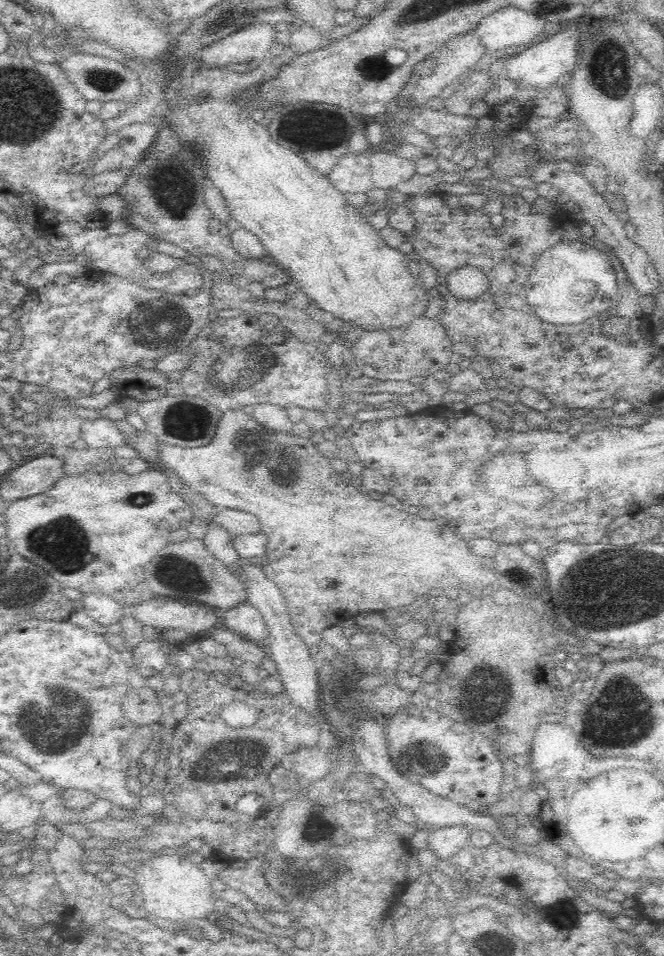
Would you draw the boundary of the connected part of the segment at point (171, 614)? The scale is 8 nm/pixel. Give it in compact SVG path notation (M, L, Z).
M152 595L150 598L138 601L137 603L124 601L121 602L121 607L122 617L130 617L130 619L134 619L134 621L138 621L138 623L142 624L142 627L154 627L154 629L159 632L160 628L163 628L163 633L165 632L165 628L186 628L188 632L200 632L200 630L202 630L204 636L205 632L208 632L212 626L218 625L221 620L220 614L211 608L198 604L182 604L180 601L170 600L168 597L162 598L160 595Z

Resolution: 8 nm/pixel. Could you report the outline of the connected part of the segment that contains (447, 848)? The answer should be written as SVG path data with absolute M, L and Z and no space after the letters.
M464 825L445 826L442 828L432 828L422 832L420 836L428 836L428 846L434 850L438 858L448 858L456 854L466 842L468 842L468 830Z

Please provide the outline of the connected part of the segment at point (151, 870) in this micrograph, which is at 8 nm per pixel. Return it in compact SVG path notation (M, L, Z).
M156 856L142 864L140 870L136 866L132 869L140 896L142 908L147 917L156 914L168 920L188 922L188 920L204 920L214 912L214 905L218 901L217 888L194 862L176 860L176 856Z

